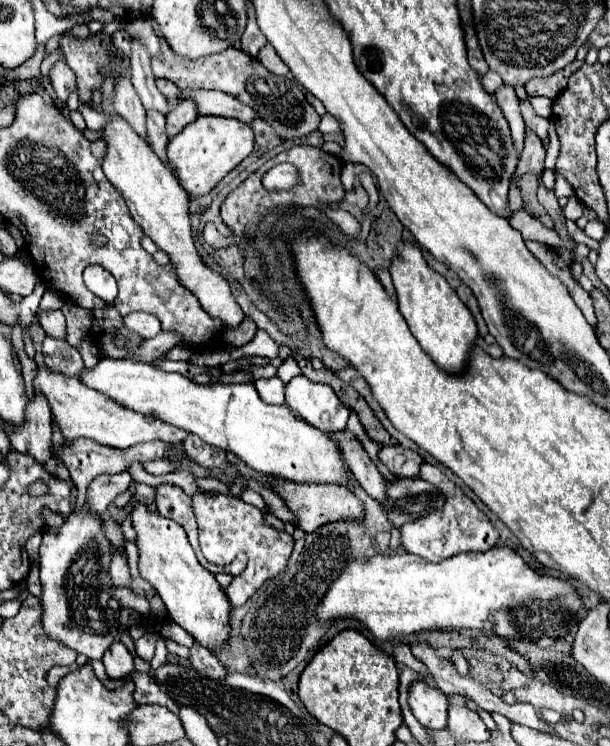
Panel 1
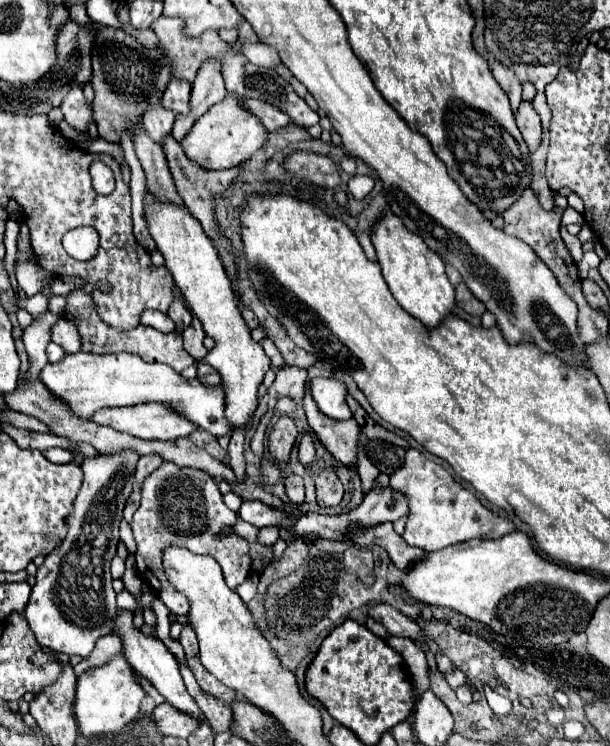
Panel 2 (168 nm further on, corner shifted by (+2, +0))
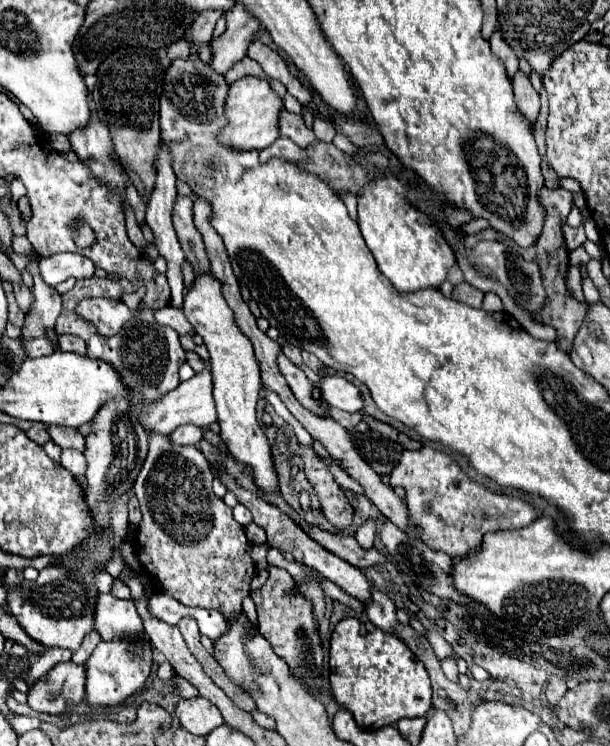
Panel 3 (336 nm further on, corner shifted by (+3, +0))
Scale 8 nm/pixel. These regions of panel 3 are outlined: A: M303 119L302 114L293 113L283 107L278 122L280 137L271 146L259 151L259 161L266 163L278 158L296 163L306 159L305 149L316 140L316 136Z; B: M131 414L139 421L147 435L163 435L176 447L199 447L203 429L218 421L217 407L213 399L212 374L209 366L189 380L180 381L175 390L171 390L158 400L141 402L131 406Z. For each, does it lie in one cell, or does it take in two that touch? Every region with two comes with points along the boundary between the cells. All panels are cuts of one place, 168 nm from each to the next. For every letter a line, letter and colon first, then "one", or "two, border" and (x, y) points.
A: two, border (280, 137), (285, 136), (304, 149)
B: two, border (202, 429), (191, 423), (184, 423), (177, 427), (168, 437)

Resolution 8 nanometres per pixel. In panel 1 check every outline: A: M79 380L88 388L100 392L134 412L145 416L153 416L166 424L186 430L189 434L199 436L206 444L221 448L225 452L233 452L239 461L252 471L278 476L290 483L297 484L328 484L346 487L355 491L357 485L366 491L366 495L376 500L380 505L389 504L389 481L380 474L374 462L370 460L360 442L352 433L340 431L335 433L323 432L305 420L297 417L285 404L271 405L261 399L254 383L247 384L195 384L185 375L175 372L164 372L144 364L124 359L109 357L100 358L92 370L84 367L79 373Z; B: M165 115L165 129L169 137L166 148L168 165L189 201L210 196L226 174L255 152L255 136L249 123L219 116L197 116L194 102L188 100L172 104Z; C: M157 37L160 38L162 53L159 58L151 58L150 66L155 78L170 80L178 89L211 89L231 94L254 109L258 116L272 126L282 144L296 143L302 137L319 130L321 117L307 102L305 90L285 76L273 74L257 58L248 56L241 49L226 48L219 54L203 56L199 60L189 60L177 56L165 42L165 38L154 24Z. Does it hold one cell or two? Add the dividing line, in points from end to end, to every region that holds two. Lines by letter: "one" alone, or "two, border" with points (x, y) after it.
A: two, border (331, 433), (330, 435), (341, 451), (343, 460), (357, 484)
B: two, border (197, 117), (178, 133), (169, 137)
C: one

